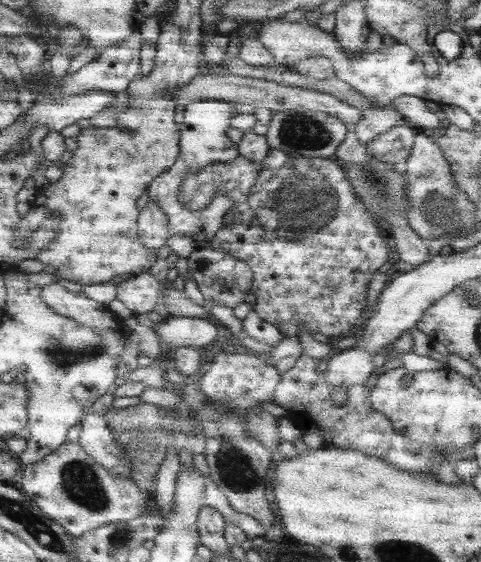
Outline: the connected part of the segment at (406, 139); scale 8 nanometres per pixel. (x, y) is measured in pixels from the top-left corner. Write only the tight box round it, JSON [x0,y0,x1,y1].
[366,124,417,165]

